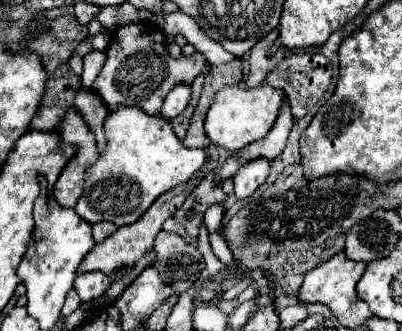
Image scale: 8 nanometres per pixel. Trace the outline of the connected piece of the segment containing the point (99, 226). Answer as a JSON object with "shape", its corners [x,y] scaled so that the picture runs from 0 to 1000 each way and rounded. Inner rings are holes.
{"shape":[[[264,668],[234,674],[234,680],[229,680],[229,716],[234,716],[239,734],[249,734],[249,728],[259,728],[269,710],[279,710],[284,692],[289,692],[284,674],[264,674]]]}

